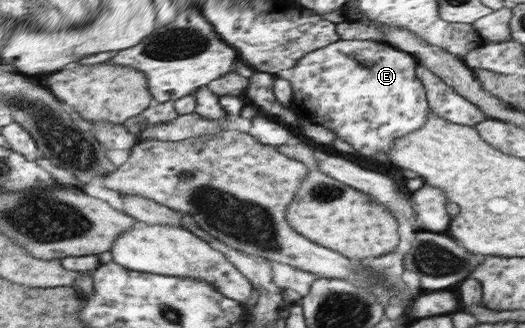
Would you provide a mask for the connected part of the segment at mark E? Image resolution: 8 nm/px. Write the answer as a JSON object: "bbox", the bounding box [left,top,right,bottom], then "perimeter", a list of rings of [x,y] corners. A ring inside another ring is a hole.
{"bbox":[276,40,430,158],"perimeter":[[[338,40],[305,54],[292,69],[282,70],[276,76],[290,82],[292,104],[294,108],[298,108],[293,112],[296,118],[302,116],[310,118],[308,121],[311,123],[318,122],[318,125],[332,130],[334,135],[348,143],[356,152],[370,158],[376,152],[388,151],[394,145],[392,140],[396,136],[401,137],[422,127],[430,114],[424,86],[416,74],[417,59],[406,54],[406,51],[400,52],[394,48],[384,42],[371,40]]]}

